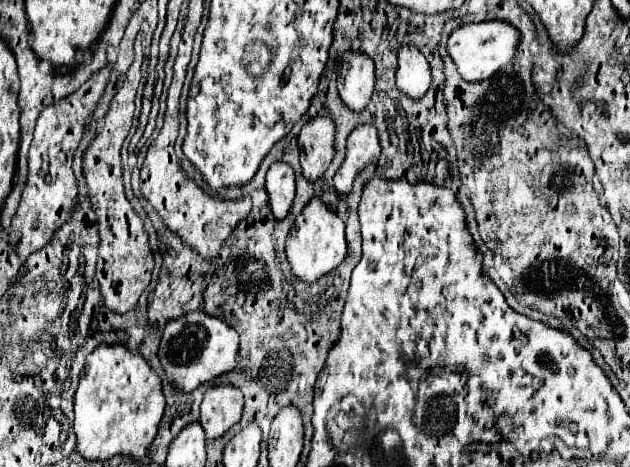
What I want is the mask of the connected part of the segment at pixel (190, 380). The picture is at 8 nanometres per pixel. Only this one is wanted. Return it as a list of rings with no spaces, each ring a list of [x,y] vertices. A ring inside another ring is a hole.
[[[190,311],[176,319],[170,319],[162,341],[160,341],[160,363],[166,375],[180,391],[194,391],[198,385],[212,381],[214,377],[236,367],[238,355],[238,331],[224,323],[218,317],[208,315],[206,311]]]

